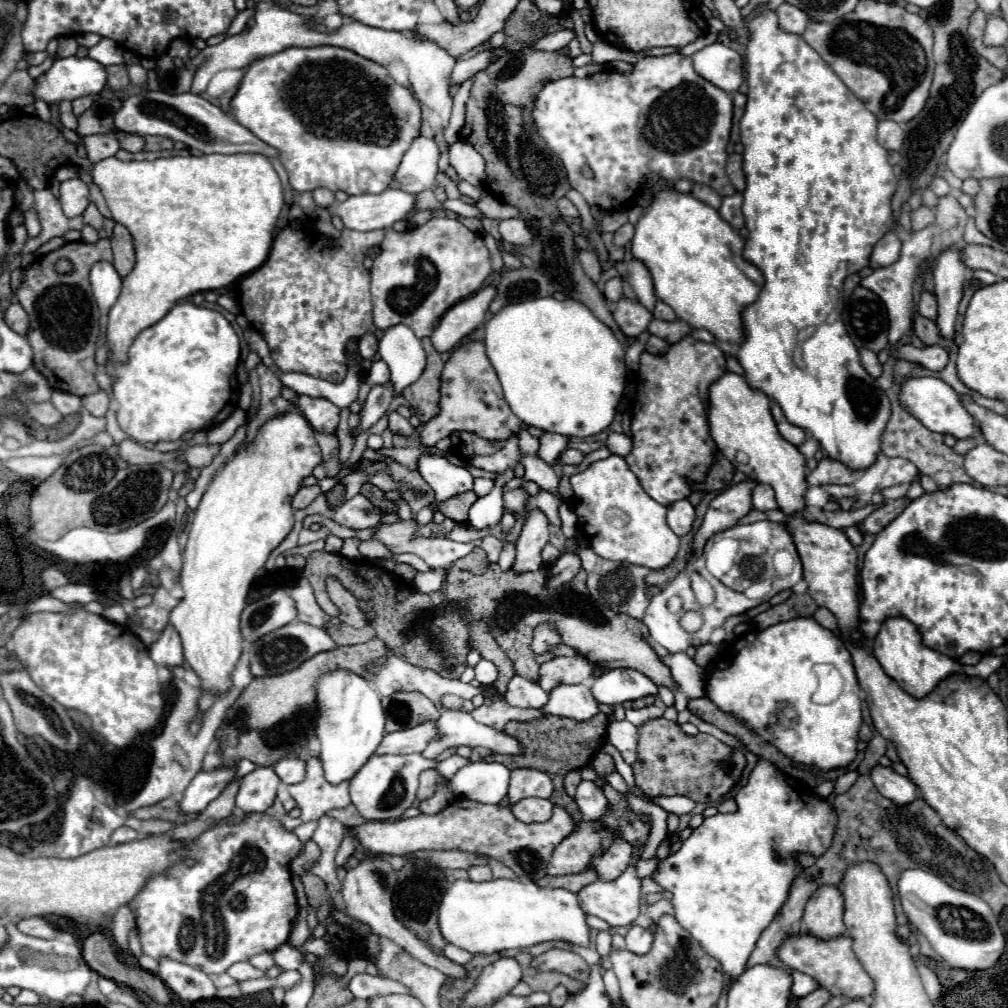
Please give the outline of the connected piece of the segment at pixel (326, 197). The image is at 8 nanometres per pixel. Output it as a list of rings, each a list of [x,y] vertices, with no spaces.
[[[324,187],[314,189],[314,191],[312,191],[312,197],[314,197],[314,203],[316,203],[318,207],[328,207],[328,205],[334,203],[334,193],[332,193],[330,189],[324,189]]]

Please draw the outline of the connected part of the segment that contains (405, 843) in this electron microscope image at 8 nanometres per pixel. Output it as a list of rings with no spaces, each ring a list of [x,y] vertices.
[[[514,769],[510,775],[510,791],[508,805],[486,805],[474,801],[454,801],[446,809],[436,815],[418,815],[412,819],[396,819],[396,821],[368,821],[356,829],[356,837],[360,845],[374,855],[408,855],[424,849],[454,849],[466,851],[474,855],[484,855],[488,859],[496,859],[510,867],[522,881],[538,881],[546,875],[548,863],[556,845],[562,843],[574,829],[576,823],[572,815],[554,805],[554,813],[546,823],[522,823],[514,817],[512,807],[524,797],[544,797],[552,795],[552,781],[546,773],[536,769]]]

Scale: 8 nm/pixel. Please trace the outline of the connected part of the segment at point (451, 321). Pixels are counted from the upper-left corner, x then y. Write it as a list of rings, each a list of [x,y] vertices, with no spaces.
[[[484,287],[476,295],[456,303],[444,317],[440,319],[438,327],[432,333],[432,345],[438,353],[450,351],[460,339],[464,339],[468,333],[472,333],[482,321],[488,311],[488,305],[492,297],[496,295],[494,287]]]

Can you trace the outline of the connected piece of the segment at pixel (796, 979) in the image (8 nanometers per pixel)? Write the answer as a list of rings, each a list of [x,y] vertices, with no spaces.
[[[792,971],[792,987],[790,987],[792,997],[800,999],[800,997],[806,997],[808,993],[812,993],[816,989],[818,989],[818,985],[816,985],[816,981],[812,981],[812,977]]]

